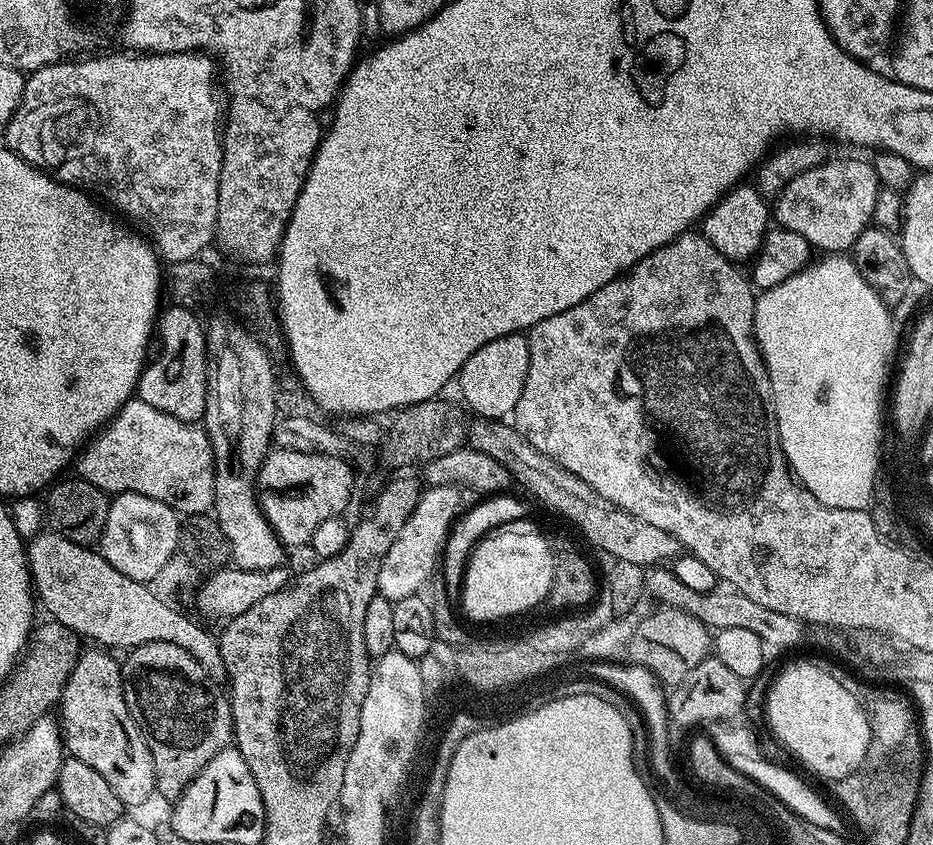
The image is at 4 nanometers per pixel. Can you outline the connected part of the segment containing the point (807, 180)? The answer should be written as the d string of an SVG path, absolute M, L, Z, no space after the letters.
M825 159L817 168L806 170L794 176L774 200L774 220L786 230L794 230L806 238L813 248L821 248L824 254L844 254L858 242L858 234L872 224L874 201L878 198L881 182L876 177L873 165L868 160L832 160Z

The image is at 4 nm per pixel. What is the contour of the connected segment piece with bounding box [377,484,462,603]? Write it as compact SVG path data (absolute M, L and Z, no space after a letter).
M451 484L429 485L420 495L414 513L406 520L398 538L394 540L378 574L377 593L392 603L417 595L437 571L444 545L459 515L461 491Z

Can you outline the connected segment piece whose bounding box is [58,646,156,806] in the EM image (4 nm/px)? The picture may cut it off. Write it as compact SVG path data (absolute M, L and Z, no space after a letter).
M96 646L89 648L92 648L89 652L88 649L81 651L58 703L58 723L60 734L64 737L64 747L68 756L78 758L78 762L86 762L86 766L98 770L98 774L106 778L110 790L118 794L124 805L144 804L156 792L154 762L148 749L148 742L126 706L121 661L116 661L111 651L101 650Z

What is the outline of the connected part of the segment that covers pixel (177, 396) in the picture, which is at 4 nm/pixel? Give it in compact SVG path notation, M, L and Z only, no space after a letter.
M165 307L158 316L158 340L160 353L145 363L136 384L135 395L142 402L162 410L187 424L204 419L206 410L206 386L208 385L208 359L206 358L205 325L200 324L191 307Z

